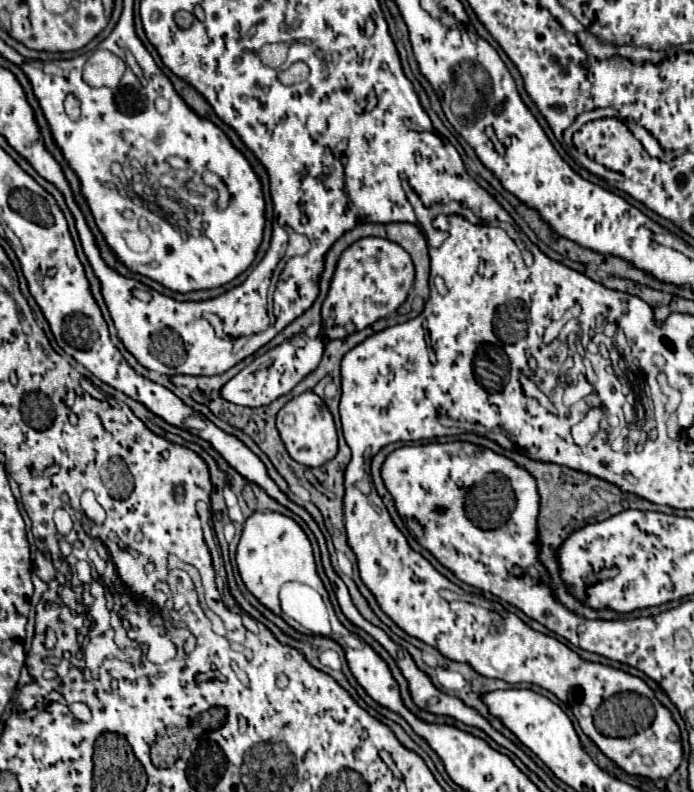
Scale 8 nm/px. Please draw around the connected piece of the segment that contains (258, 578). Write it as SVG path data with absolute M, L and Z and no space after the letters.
M253 512L245 520L235 560L247 590L271 612L279 610L277 594L285 582L297 580L309 586L323 586L315 570L315 558L309 538L295 520L277 512Z

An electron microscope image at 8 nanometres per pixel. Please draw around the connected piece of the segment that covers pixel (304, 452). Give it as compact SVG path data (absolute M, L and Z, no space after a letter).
M303 392L301 396L289 400L277 412L277 430L289 456L303 466L309 468L323 466L337 454L337 432L335 432L333 416L323 404L323 400L313 392Z

